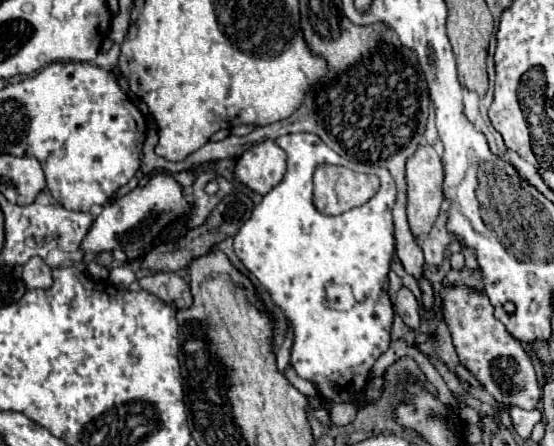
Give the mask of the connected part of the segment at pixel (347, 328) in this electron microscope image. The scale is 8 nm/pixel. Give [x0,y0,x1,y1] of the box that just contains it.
[234,134,396,402]

